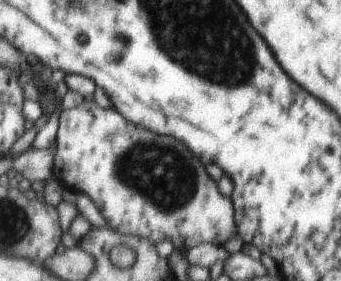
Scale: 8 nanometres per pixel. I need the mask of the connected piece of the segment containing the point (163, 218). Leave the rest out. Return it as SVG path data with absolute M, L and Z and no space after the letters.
M92 100L83 102L72 109L62 110L55 144L58 146L56 150L57 170L61 170L65 182L67 182L71 188L77 188L81 193L88 195L96 203L96 206L106 219L107 224L121 234L125 234L125 236L140 236L141 238L151 239L153 242L171 240L176 249L184 252L188 252L191 248L195 248L195 246L199 246L199 244L203 244L204 242L225 246L228 240L231 240L233 236L237 235L235 234L235 230L238 230L238 228L235 228L235 220L237 219L235 198L227 198L227 196L221 194L219 184L209 176L207 166L205 166L181 140L155 134L155 131L127 120L127 118L119 112L117 107L103 108L103 106L99 106L97 102Z

